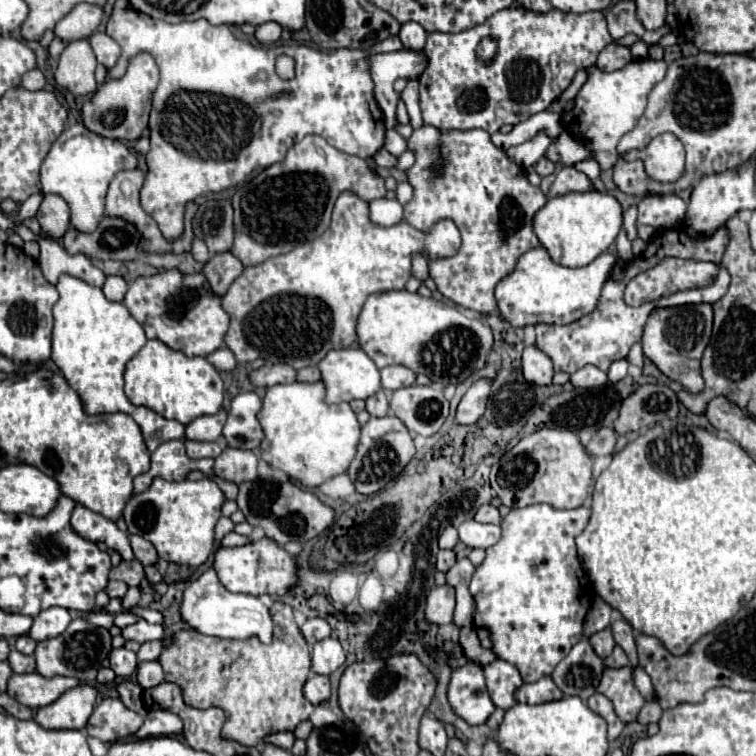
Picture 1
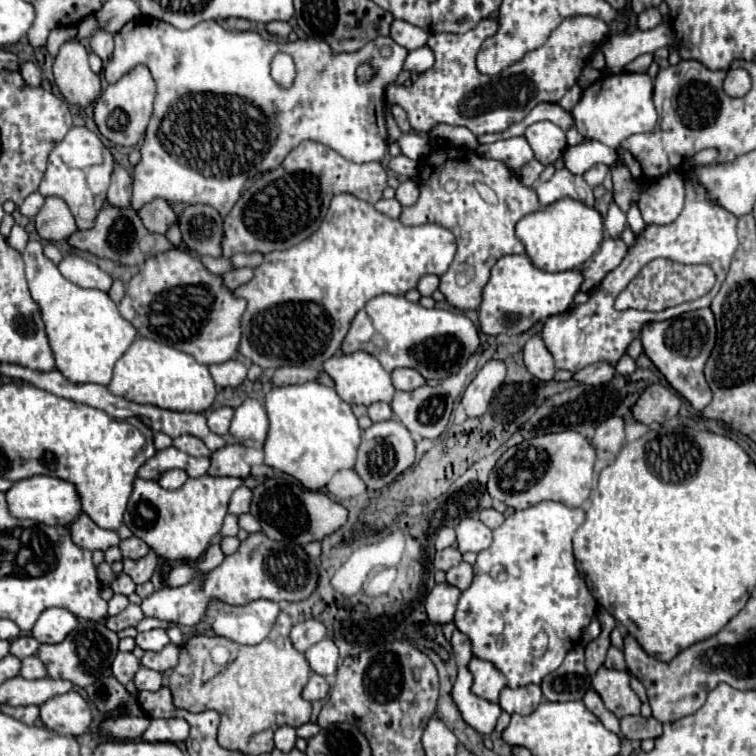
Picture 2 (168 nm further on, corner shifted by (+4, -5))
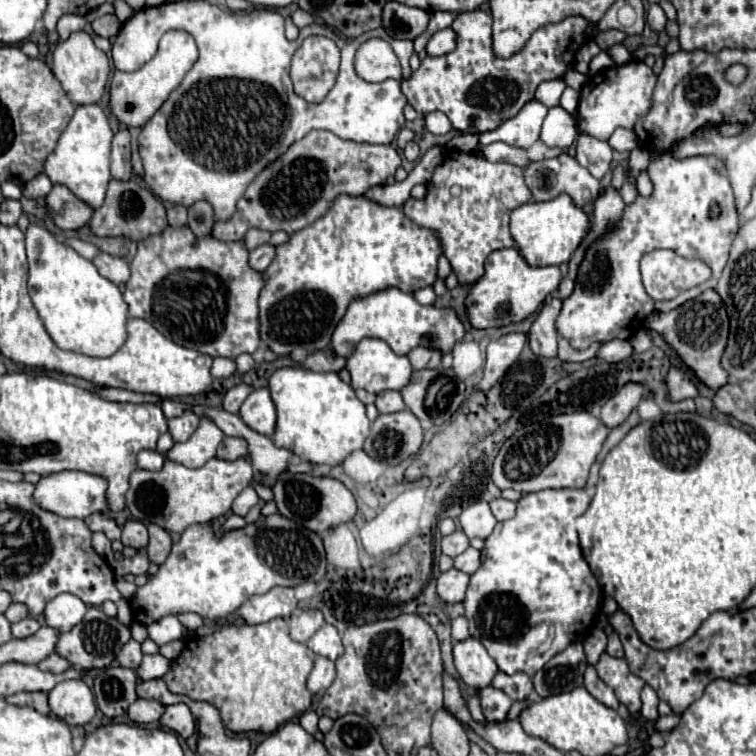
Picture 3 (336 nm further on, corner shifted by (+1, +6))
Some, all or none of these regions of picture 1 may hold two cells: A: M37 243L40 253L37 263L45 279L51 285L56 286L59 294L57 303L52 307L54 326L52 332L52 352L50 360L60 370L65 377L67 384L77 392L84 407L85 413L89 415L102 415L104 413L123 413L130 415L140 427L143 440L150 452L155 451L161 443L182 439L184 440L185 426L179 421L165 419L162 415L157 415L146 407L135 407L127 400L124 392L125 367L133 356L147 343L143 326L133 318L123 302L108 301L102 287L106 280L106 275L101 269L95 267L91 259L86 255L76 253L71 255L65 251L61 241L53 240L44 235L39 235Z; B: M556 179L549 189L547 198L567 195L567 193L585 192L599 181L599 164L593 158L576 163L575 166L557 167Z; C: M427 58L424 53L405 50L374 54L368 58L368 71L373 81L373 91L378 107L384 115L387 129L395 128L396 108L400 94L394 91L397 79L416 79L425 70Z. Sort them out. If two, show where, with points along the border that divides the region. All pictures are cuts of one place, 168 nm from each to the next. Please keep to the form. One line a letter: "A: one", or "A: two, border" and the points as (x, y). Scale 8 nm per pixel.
A: two, border (56, 285), (56, 282), (63, 274), (70, 274), (101, 288)
B: two, border (573, 166), (583, 173), (593, 183)
C: one

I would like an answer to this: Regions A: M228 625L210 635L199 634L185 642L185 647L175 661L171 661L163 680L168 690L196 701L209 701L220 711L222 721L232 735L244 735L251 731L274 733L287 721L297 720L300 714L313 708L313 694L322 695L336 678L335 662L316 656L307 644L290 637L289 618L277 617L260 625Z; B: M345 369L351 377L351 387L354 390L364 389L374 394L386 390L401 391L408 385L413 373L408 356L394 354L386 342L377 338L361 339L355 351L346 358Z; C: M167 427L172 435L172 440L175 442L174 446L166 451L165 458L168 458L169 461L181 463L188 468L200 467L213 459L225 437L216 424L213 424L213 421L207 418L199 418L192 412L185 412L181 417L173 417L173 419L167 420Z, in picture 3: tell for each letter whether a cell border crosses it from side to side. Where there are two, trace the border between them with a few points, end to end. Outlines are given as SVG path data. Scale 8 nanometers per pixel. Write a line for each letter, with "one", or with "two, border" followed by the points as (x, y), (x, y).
A: two, border (316, 656), (306, 680), (307, 689), (312, 694)
B: one
C: two, border (200, 418), (195, 431), (186, 440), (175, 442)

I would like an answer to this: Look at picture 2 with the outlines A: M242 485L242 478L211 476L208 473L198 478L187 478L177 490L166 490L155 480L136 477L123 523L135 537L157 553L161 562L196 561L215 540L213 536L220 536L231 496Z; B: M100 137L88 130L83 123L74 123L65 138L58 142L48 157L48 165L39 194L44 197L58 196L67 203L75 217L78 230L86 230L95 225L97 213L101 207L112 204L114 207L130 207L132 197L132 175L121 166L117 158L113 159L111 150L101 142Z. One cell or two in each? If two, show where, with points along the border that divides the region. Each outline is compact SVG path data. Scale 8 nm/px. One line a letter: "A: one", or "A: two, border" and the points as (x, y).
A: one
B: two, border (117, 160), (112, 168), (109, 185), (105, 194), (107, 201)

